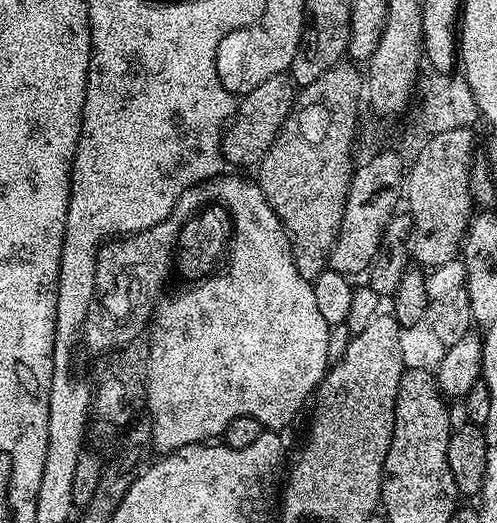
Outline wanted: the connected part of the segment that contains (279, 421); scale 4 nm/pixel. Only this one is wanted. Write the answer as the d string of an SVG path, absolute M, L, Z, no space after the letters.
M221 173L199 187L191 187L182 193L179 202L181 208L192 207L188 209L199 208L205 201L215 201L228 208L228 214L232 217L232 234L226 251L228 268L221 275L213 279L201 278L195 285L185 286L188 287L185 291L169 299L160 299L168 271L170 275L174 267L174 244L182 226L181 216L176 213L137 235L125 235L105 242L96 254L96 290L100 293L117 291L120 294L120 307L124 311L118 312L113 319L108 315L89 314L84 322L82 339L95 353L113 350L133 338L131 327L135 319L144 323L152 315L152 332L146 343L146 411L152 414L152 445L160 453L177 451L191 443L203 443L223 436L226 425L230 425L230 421L239 415L254 417L261 428L283 432L284 427L295 421L304 402L306 407L313 398L316 387L323 381L330 366L330 324L322 318L322 312L314 301L311 282L304 279L294 265L292 246L278 213L274 213L266 201L259 182L252 180L251 183L243 179L240 173L228 174Z

